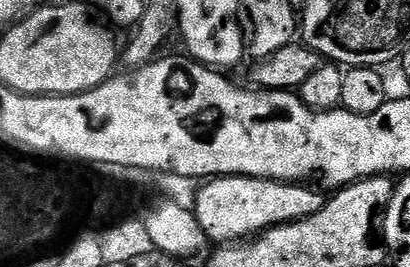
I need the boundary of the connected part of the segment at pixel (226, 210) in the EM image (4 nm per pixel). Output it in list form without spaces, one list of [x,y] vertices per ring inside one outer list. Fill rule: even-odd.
[[[220,176],[204,181],[200,186],[203,187],[195,198],[193,209],[201,228],[215,244],[238,242],[268,230],[270,226],[308,218],[313,212],[320,210],[325,201],[324,195],[310,190],[310,185],[274,182],[272,178]]]

